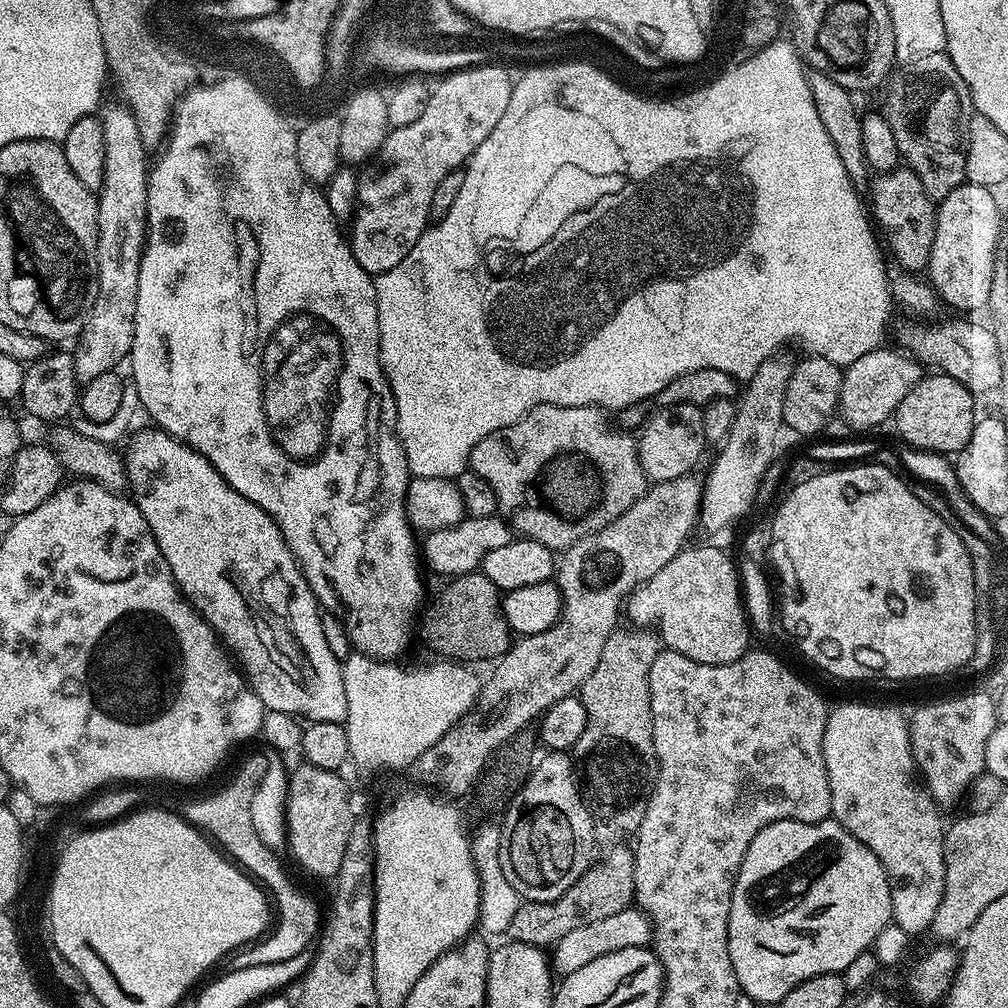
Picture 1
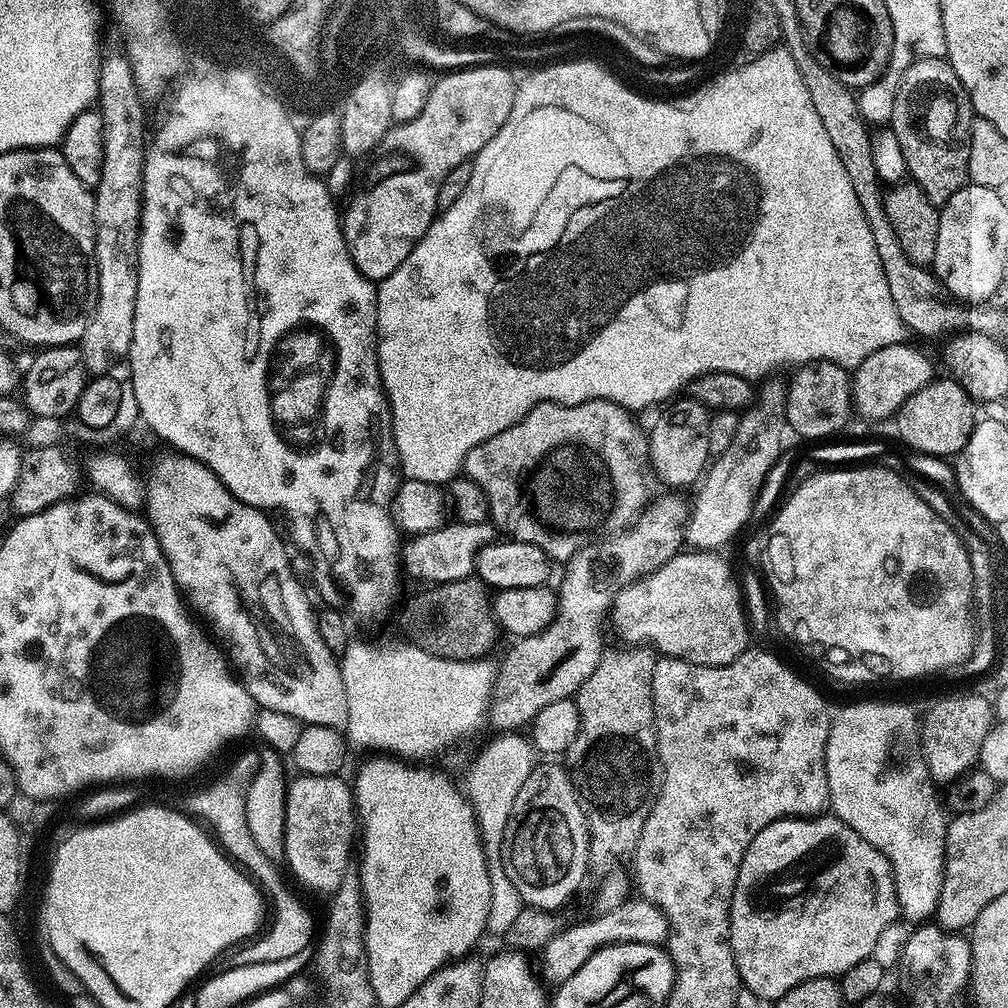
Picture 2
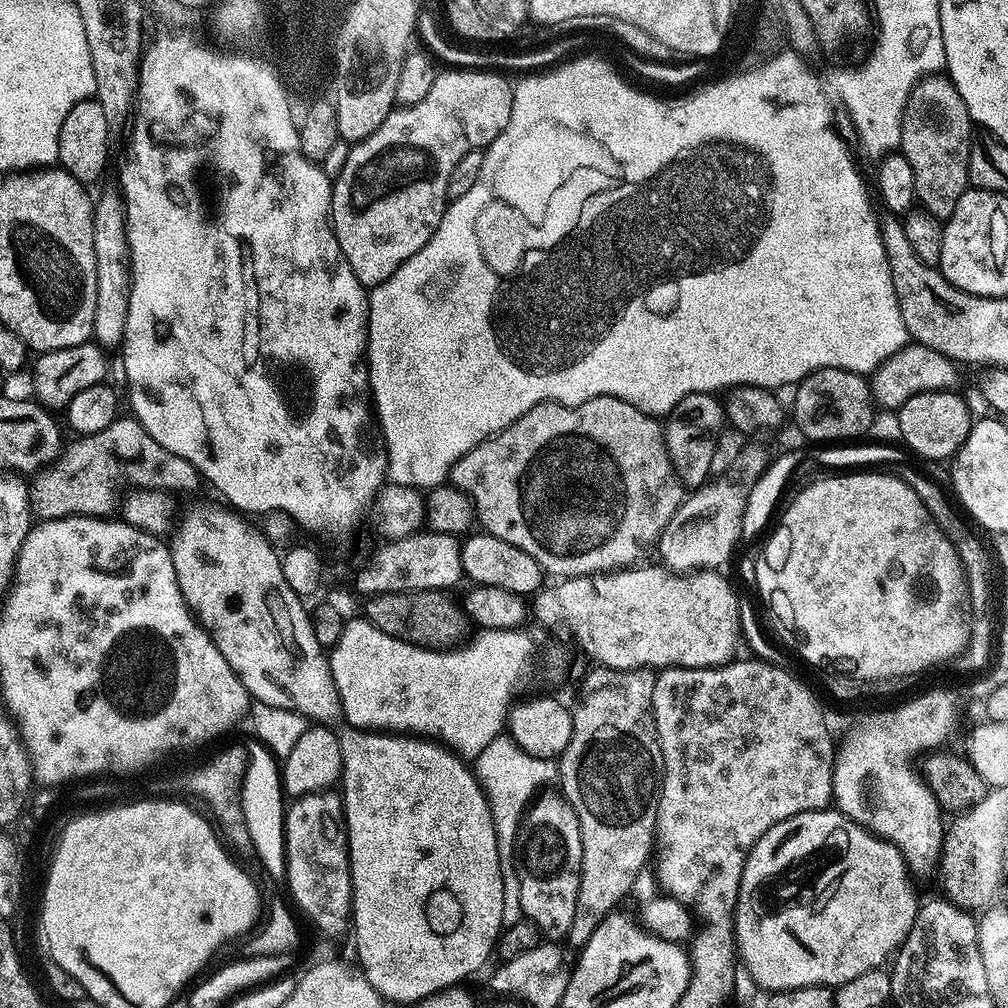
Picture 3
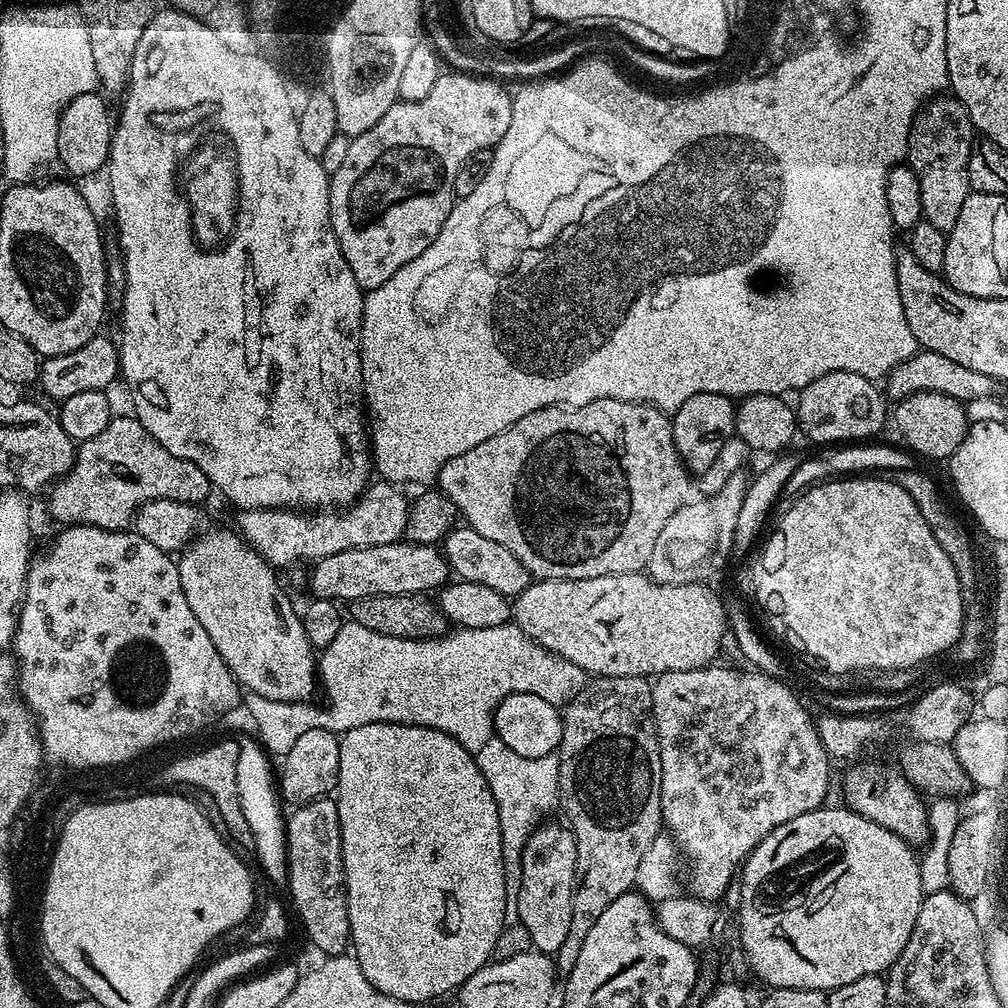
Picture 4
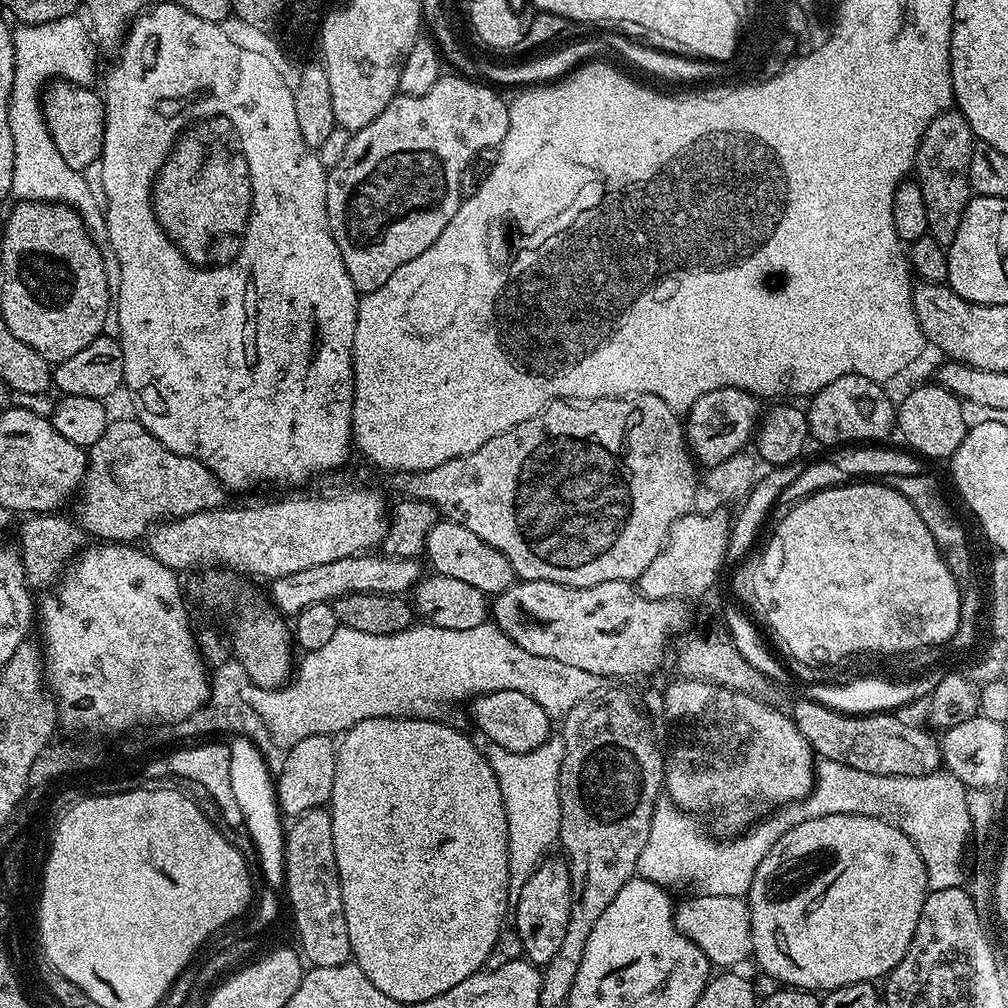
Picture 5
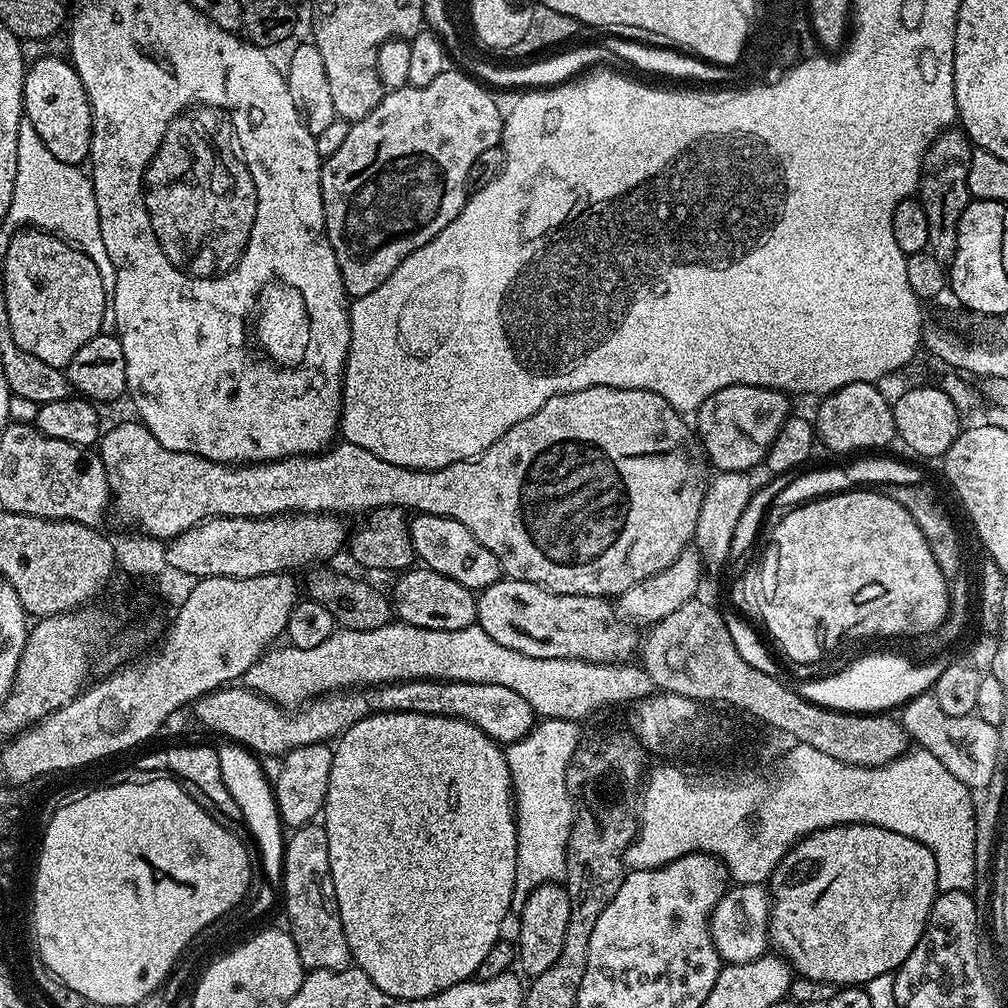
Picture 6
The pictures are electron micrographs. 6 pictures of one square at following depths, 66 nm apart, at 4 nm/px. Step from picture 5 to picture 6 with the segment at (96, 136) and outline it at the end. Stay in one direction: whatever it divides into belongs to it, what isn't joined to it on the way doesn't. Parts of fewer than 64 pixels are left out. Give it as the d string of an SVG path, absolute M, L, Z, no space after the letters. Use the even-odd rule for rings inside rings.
M44 56L27 65L24 73L24 116L27 123L32 124L34 130L38 130L38 138L42 138L46 150L50 150L50 154L54 154L58 162L80 166L89 159L92 151L92 111L86 90L67 59Z

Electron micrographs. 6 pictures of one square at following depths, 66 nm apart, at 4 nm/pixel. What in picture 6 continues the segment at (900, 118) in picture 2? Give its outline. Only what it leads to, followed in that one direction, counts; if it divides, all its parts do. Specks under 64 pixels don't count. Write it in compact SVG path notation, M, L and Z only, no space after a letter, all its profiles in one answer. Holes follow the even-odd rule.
M953 126L941 132L926 150L924 167L920 174L918 199L926 210L926 226L930 226L930 238L927 251L932 253L938 262L951 265L958 246L958 222L962 218L962 210L966 210L969 202L966 174L970 174L970 158L974 145L959 127Z

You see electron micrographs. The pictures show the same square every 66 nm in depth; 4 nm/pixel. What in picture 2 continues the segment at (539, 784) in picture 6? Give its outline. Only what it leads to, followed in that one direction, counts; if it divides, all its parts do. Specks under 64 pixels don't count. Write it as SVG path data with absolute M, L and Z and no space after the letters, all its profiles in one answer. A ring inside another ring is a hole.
M508 734L512 736L496 736L476 757L472 760L472 765L468 768L468 788L466 795L472 801L472 808L476 812L476 820L480 823L480 840L483 842L488 858L488 873L490 878L496 882L502 876L502 861L500 858L500 848L504 844L504 831L508 825L508 819L514 806L514 798L518 798L518 790L522 790L522 782L530 778L530 774L535 770L538 763L537 753L531 743L524 740L520 734Z

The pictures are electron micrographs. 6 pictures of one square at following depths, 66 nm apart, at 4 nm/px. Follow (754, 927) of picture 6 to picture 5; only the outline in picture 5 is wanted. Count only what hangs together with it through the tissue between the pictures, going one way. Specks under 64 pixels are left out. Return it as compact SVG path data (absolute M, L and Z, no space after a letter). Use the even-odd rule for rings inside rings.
M699 894L693 900L675 905L676 929L690 938L706 954L709 965L720 970L732 970L752 956L752 927L748 901L743 896L709 896Z

